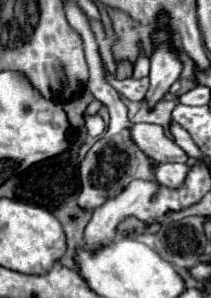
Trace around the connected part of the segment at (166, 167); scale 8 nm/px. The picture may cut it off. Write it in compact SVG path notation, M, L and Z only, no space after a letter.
M161 163L155 169L155 177L161 185L169 187L169 189L179 189L187 177L189 167L183 163Z

